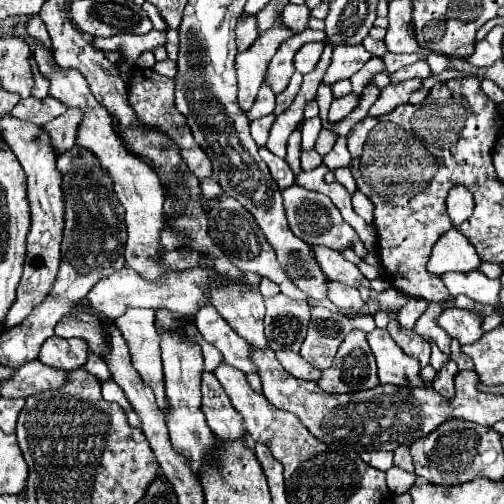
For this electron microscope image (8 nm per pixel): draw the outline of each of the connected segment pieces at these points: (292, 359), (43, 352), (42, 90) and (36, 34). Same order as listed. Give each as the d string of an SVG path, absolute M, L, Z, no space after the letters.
M280 350L280 352L276 352L276 358L284 366L284 370L296 378L320 380L320 376L322 376L322 372L318 368L312 368L312 364L308 364L300 354L296 354L292 350Z
M52 336L52 340L46 340L40 348L40 362L60 368L60 370L74 370L82 368L86 364L88 356L88 344L80 338L58 338Z
M30 52L30 66L32 66L32 78L34 78L34 88L32 88L32 98L46 98L48 96L48 78L42 76L42 72L36 68L36 60Z
M32 16L32 18L28 20L26 32L28 32L36 42L44 44L44 48L52 48L52 42L50 42L50 36L48 36L48 32L46 32L46 28L44 28L44 22L42 22L38 16Z

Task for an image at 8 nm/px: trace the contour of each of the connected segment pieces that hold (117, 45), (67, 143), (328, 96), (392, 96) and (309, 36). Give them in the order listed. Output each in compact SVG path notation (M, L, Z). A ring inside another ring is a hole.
M152 30L144 36L136 36L136 34L118 34L112 38L94 38L92 44L96 44L102 50L120 50L124 54L124 62L134 64L136 58L146 52L146 50L154 50L156 46L164 46L166 44L166 32L160 30Z
M70 108L62 116L44 124L44 130L50 136L50 142L54 146L56 156L60 156L64 150L70 150L74 146L80 120L82 120L82 112L78 108Z
M324 82L320 84L318 94L316 94L316 102L318 102L318 106L320 106L320 114L324 114L324 116L322 116L322 124L324 124L324 126L330 126L328 120L326 120L326 114L328 114L330 102L332 102L332 90L330 90L330 84L324 84Z
M420 78L404 81L398 84L398 86L396 86L396 84L388 84L388 86L382 90L380 98L378 98L378 100L372 104L372 108L368 110L368 116L380 118L380 116L392 112L396 106L406 104L406 102L408 102L408 96L418 90L422 90L422 79Z
M306 28L304 32L292 36L290 40L280 44L278 52L274 54L272 62L268 64L268 82L270 82L270 86L274 90L274 94L282 92L288 86L292 74L296 72L294 70L294 54L308 42L324 42L324 40L326 40L324 32Z

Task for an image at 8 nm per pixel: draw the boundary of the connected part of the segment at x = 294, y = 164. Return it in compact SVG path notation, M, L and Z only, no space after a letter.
M298 126L290 134L290 140L288 140L288 156L286 156L286 162L288 162L288 166L292 168L294 174L300 174L302 172L302 168L300 168L300 136L302 136L302 128Z

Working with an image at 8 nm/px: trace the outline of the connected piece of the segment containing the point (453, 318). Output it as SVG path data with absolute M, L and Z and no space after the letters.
M466 308L446 310L438 318L438 324L452 338L458 338L460 344L474 344L476 340L480 340L482 334L484 334L482 322L484 322L484 316L482 314L478 314L474 310L466 310Z

